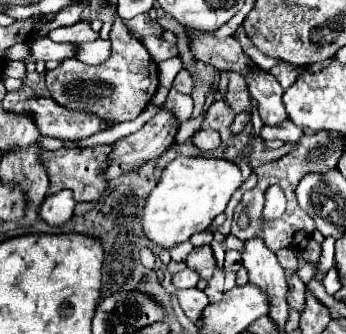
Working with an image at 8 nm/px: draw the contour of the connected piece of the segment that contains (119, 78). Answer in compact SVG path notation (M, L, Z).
M114 16L110 42L112 56L108 62L100 66L86 66L74 58L66 58L56 70L46 70L46 88L50 92L50 98L60 106L78 112L90 112L108 124L118 124L134 120L148 106L154 90L158 88L158 72L144 44L130 36L120 16Z

